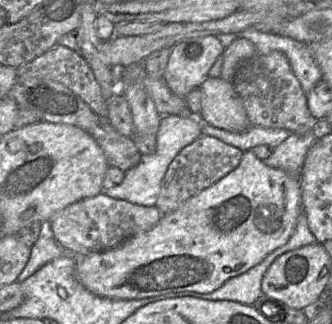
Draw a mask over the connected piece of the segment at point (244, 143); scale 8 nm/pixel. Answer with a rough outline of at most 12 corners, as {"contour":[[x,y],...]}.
{"contour":[[204,122],[202,135],[243,152],[258,145],[276,148],[292,134],[287,129],[250,126],[231,132]]}

